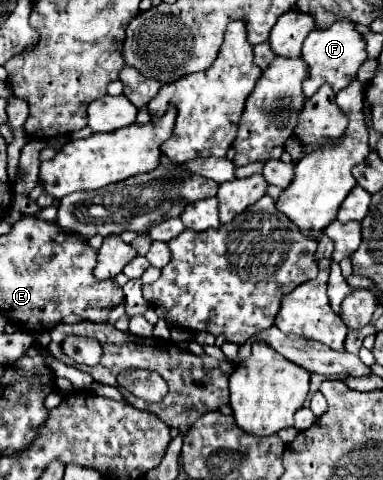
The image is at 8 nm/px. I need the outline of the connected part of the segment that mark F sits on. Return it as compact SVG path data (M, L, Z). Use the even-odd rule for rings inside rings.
M340 19L328 29L314 29L306 37L304 47L302 47L302 59L308 63L308 69L310 69L308 79L304 79L304 83L302 83L304 95L310 97L324 83L328 83L336 93L342 87L346 87L356 77L358 67L366 61L366 49L364 47L366 45L362 41L362 35L354 29L354 25L348 19Z

